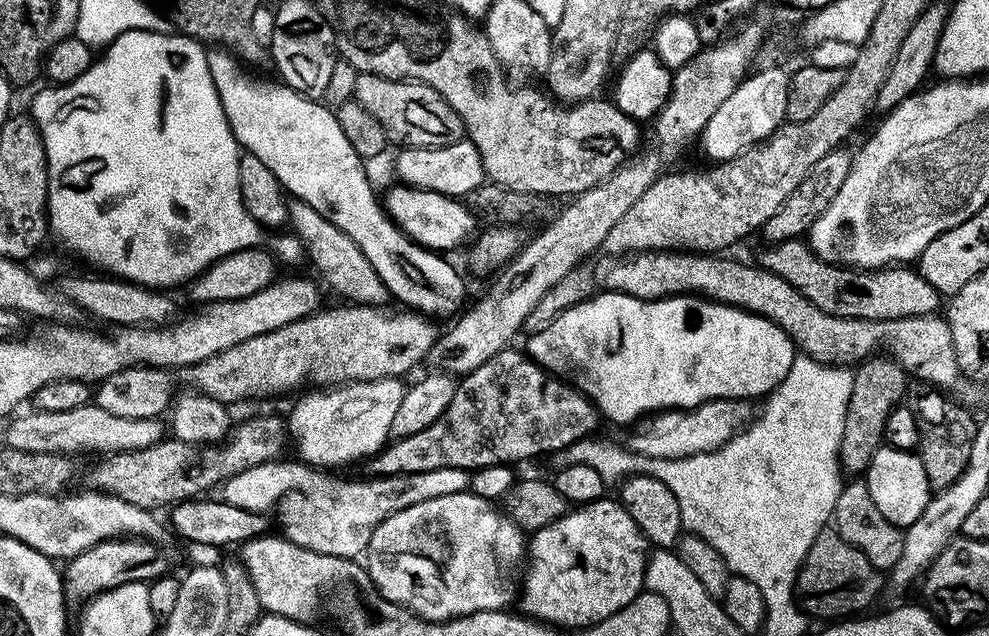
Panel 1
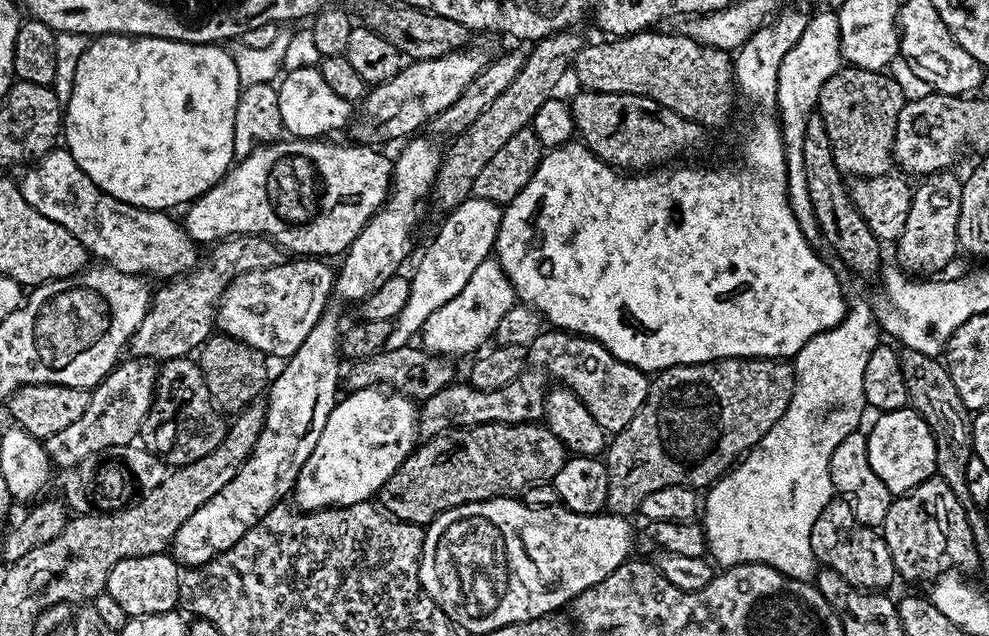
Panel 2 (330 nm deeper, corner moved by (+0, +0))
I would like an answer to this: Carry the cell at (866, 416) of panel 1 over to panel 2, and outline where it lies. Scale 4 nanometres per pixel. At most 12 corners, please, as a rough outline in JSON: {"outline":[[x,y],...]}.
{"outline":[[915,185],[894,242],[901,269],[940,274],[958,253],[964,185]]}

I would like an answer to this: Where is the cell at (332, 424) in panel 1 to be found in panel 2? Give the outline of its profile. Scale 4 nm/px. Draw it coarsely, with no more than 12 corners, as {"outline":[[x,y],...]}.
{"outline":[[486,259],[426,319],[423,347],[471,357],[517,302],[500,261]]}

